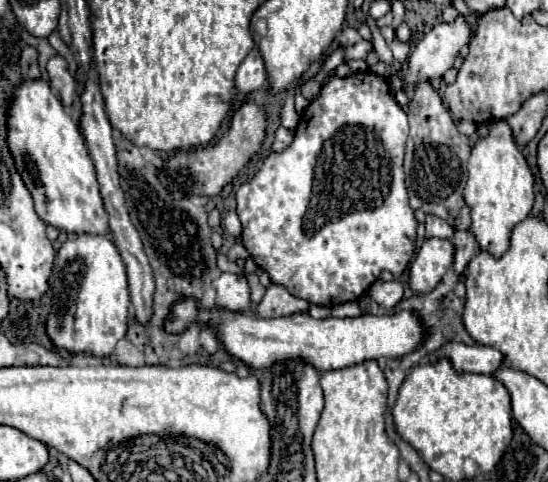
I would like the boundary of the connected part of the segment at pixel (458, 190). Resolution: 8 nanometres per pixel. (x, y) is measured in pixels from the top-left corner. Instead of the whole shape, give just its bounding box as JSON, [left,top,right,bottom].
[404,82,470,230]

